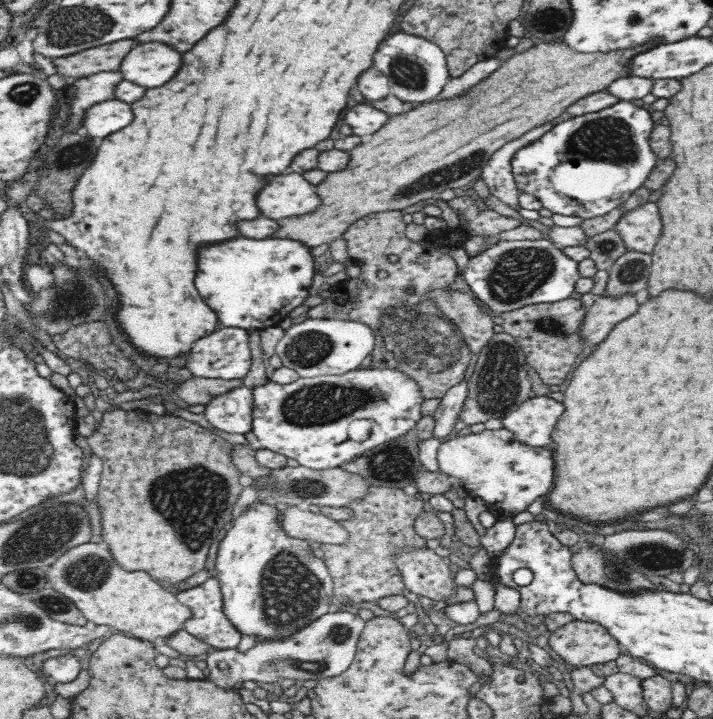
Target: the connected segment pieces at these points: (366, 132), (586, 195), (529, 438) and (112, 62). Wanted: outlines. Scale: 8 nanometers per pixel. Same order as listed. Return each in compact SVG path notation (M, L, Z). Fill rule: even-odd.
M363 102L351 107L345 113L345 124L348 124L352 129L352 135L364 139L380 130L390 118L390 115Z
M618 101L608 108L582 116L562 117L546 134L514 153L511 167L517 189L535 196L542 203L542 208L554 214L584 219L608 214L640 189L658 164L659 159L649 145L654 125L656 122L651 119L650 113L630 101Z
M545 396L525 400L501 420L504 429L514 433L516 440L530 447L547 447L552 444L552 432L558 416L564 412L559 401Z
M134 38L87 48L68 56L52 59L56 72L67 80L92 76L98 72L114 72L120 68L124 56L136 45Z

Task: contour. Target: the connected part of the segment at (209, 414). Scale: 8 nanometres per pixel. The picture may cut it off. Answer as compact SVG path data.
M245 385L215 396L201 412L214 429L230 434L252 433L252 389Z

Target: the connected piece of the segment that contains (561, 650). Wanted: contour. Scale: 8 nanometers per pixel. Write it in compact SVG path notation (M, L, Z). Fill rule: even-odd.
M576 619L554 630L549 645L567 664L579 667L604 664L621 655L619 642L608 629Z

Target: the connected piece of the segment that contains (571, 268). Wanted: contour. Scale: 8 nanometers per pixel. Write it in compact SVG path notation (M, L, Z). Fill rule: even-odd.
M547 239L500 240L489 249L470 257L462 275L476 298L486 304L495 315L530 304L566 300L572 296L580 277L578 262Z

